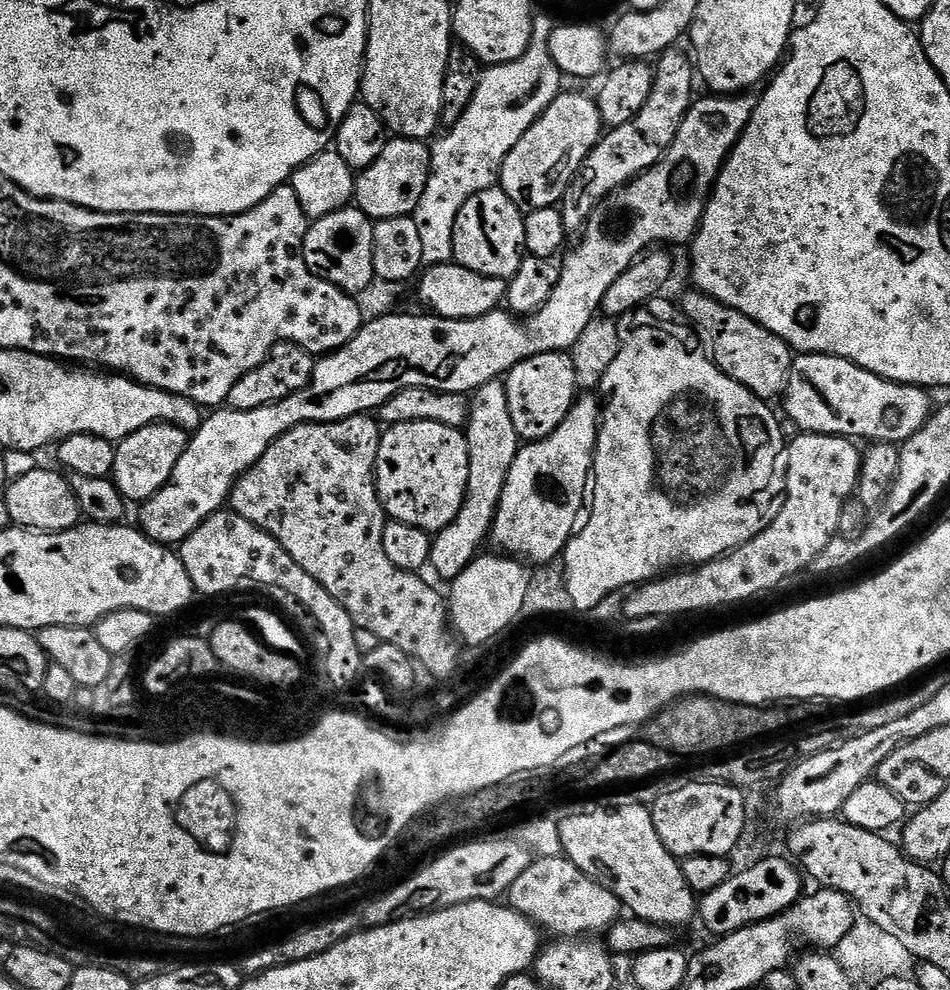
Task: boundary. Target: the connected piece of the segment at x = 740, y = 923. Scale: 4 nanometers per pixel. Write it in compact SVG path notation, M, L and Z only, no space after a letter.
M772 854L765 855L763 860L746 870L733 871L732 877L722 882L722 886L705 892L699 897L699 923L704 923L705 930L713 932L712 936L719 938L784 912L802 896L801 873L798 868L797 872L790 861Z

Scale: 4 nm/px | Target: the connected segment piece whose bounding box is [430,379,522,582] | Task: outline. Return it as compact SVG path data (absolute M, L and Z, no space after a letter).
M491 380L480 385L471 393L468 405L468 457L470 474L466 482L466 494L454 522L440 532L435 533L432 542L431 571L436 571L445 582L455 580L470 562L481 555L480 548L489 539L492 523L496 517L498 502L502 496L502 486L514 466L514 458L520 453L522 441L514 430L514 421L510 419L510 402L506 402L504 380Z

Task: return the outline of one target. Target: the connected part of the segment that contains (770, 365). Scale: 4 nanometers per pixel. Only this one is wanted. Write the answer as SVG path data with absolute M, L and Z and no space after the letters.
M693 290L685 298L682 311L688 317L695 335L702 341L708 359L713 360L730 378L734 378L734 382L746 386L746 390L765 402L772 402L775 396L777 399L783 393L788 383L788 373L792 371L794 352L787 342L778 338L778 334L766 330L761 324L755 324L749 316L699 290Z

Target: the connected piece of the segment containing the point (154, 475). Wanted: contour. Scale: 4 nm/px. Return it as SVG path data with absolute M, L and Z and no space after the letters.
M151 424L116 444L116 457L112 467L111 480L124 495L125 501L143 502L158 494L162 486L174 474L174 466L178 466L178 458L186 450L190 436L177 424Z

